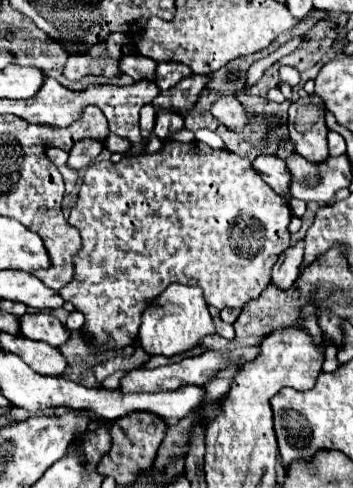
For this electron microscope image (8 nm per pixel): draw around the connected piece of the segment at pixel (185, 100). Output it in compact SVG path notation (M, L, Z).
M192 74L188 76L186 80L180 80L174 88L166 90L166 92L160 92L152 104L156 110L162 110L162 108L172 108L176 112L184 112L188 108L194 106L198 94L202 92L202 88L208 84L208 76L198 76L198 74Z

